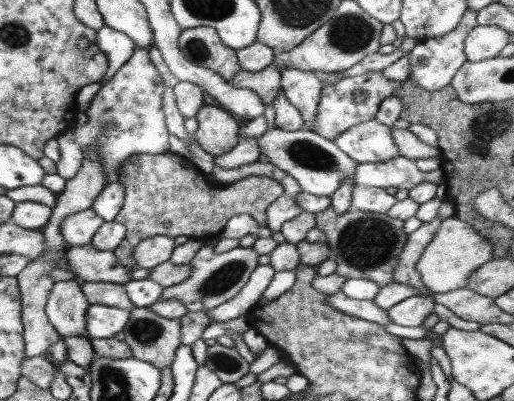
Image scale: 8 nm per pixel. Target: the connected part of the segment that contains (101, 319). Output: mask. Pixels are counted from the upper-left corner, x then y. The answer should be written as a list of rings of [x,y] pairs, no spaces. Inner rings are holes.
[[[90,303],[86,312],[86,329],[92,338],[106,339],[123,331],[131,310]]]

